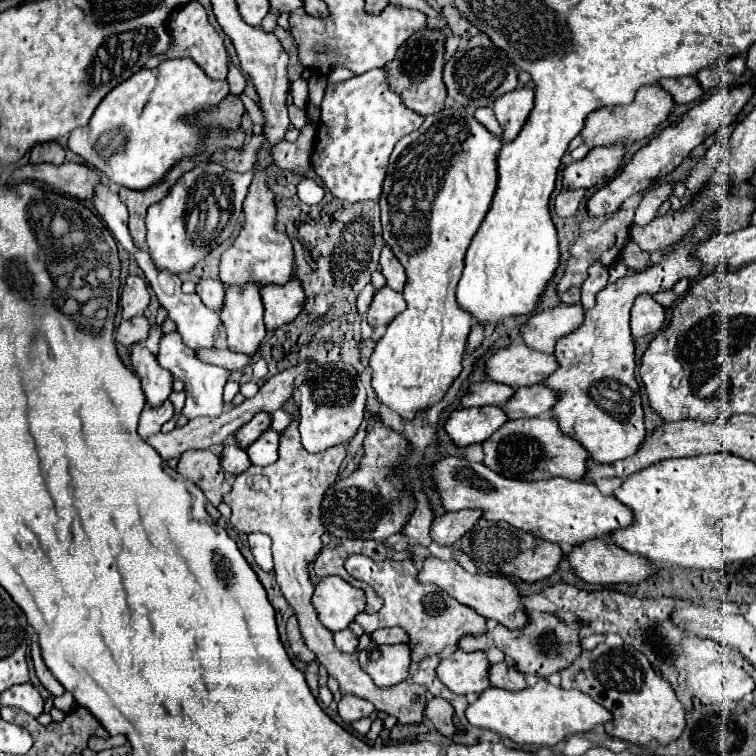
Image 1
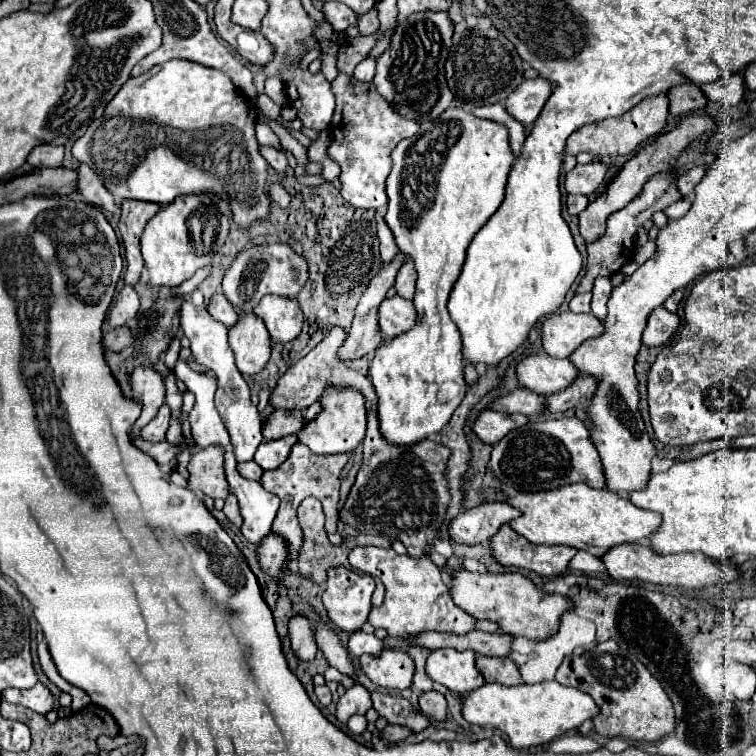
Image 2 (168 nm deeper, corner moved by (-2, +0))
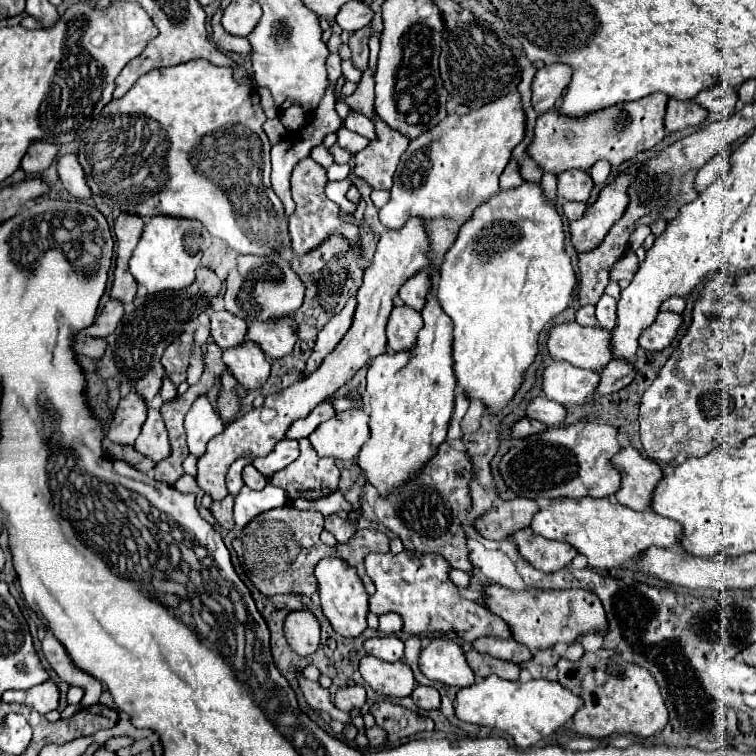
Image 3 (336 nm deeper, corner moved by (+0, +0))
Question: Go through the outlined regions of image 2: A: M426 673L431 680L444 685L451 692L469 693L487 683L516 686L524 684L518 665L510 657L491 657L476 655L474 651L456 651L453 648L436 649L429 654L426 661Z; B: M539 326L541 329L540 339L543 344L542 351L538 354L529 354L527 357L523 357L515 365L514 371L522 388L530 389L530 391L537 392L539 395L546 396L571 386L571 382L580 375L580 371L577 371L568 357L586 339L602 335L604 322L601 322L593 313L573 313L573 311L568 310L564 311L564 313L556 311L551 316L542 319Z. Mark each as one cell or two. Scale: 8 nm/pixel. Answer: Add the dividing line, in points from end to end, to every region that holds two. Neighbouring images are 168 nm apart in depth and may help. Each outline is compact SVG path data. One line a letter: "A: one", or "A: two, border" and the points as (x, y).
A: two, border (477, 655), (475, 657), (476, 668), (486, 681)
B: two, border (542, 351), (553, 356), (567, 358)

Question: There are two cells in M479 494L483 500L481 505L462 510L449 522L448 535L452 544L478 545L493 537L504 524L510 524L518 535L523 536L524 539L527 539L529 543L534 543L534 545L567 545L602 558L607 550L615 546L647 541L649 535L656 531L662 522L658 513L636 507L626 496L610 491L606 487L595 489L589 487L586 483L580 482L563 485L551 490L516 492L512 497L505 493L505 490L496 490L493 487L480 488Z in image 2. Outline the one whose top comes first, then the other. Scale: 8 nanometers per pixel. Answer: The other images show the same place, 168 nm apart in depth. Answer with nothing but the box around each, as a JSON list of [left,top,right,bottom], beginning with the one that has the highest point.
[[479,482,662,558],[449,502,520,546]]

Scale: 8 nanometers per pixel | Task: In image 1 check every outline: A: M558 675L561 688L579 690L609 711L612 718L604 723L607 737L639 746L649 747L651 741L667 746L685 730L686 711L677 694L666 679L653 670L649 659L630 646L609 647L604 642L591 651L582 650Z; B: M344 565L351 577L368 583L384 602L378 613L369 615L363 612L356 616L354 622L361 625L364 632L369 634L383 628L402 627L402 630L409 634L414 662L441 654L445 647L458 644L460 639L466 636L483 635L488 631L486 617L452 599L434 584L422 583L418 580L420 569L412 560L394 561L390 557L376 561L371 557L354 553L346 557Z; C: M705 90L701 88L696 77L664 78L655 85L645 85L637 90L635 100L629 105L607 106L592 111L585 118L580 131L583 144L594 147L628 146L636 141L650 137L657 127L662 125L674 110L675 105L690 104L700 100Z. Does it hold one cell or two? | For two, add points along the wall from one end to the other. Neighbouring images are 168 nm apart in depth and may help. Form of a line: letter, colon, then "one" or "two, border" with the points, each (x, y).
A: one
B: one
C: two, border (657, 84), (664, 88), (676, 104)

